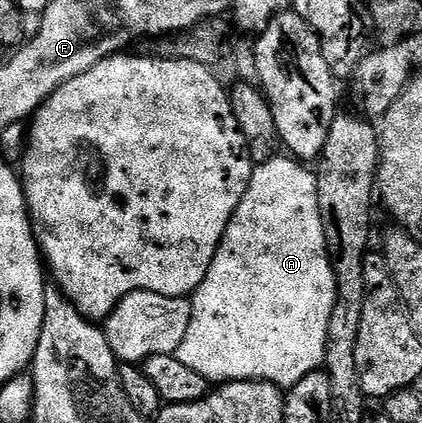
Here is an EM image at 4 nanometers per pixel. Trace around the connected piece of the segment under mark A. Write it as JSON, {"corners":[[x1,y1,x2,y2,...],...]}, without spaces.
{"corners":[[273,157,261,162,253,170,244,196,240,198,238,209,232,214,232,220,228,222,224,236,220,238,220,247,216,251,216,256,212,258,210,269,202,281,202,285,191,296,192,320,186,329,186,337,182,341,182,345,175,351,175,355,180,358,182,365,194,369,194,373,202,373,202,377,206,377,216,385,232,383,236,379,261,379,274,384,275,387,287,389,294,386,298,381,302,381,302,377,306,377,310,372,321,370,324,363,324,346,326,345,328,322,336,300,336,278,332,272,332,260,328,253,328,246,324,244,324,226,322,225,320,206,318,205,316,175,313,172,308,172,304,168,307,166,295,158,280,158]]}

